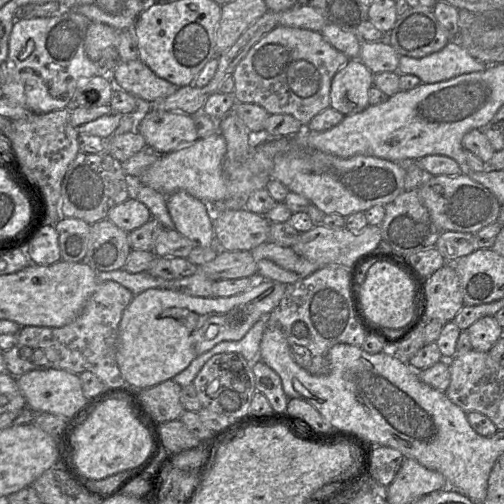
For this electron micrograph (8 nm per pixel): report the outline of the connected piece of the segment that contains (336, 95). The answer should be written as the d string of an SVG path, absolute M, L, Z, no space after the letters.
M350 59L332 79L330 107L344 116L365 110L369 104L369 91L374 85L374 74L358 59Z

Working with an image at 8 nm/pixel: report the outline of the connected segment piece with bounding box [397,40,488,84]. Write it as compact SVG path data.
M457 40L423 58L401 56L398 73L419 77L422 84L446 81L462 74L484 71L488 66L473 58Z

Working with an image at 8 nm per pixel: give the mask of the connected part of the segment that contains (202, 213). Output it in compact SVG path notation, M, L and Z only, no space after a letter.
M178 191L166 196L166 205L174 230L192 241L195 246L215 245L213 211L208 203L187 192Z

